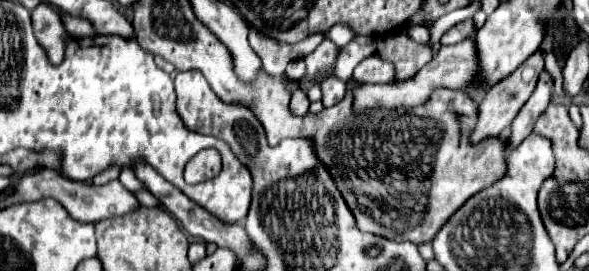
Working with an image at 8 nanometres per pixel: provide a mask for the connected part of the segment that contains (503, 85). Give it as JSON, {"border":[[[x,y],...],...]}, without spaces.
{"border":[[[537,51],[535,55],[531,55],[531,59],[527,59],[523,63],[523,67],[515,69],[515,73],[511,73],[507,79],[499,81],[495,87],[491,87],[487,91],[487,95],[483,97],[483,101],[479,103],[479,119],[477,119],[477,125],[475,125],[475,131],[471,133],[471,143],[479,143],[483,139],[489,139],[489,137],[501,137],[513,123],[513,119],[517,117],[519,109],[527,103],[527,99],[531,97],[535,85],[537,85],[537,79],[539,79],[539,73],[545,69],[543,65],[543,55],[541,51]]]}

